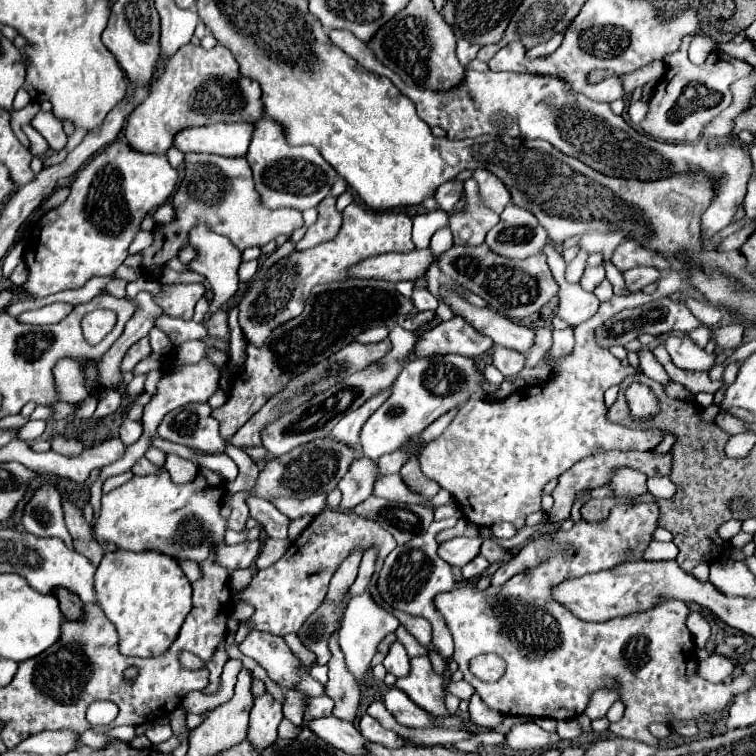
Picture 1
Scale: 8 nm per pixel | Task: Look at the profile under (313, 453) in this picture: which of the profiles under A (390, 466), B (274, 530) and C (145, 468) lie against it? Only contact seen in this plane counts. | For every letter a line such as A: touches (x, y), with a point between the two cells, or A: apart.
A: apart
B: touches (259, 498)
C: apart

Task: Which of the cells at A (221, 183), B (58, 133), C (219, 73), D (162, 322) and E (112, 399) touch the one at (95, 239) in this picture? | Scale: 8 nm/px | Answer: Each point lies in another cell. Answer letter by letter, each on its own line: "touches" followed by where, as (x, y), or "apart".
A: touches (173, 191)
B: apart
C: touches (140, 150)
D: apart
E: apart

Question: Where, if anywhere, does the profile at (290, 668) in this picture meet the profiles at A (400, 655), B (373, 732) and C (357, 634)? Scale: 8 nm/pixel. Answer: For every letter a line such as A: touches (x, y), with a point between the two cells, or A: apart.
A: apart
B: apart
C: apart

